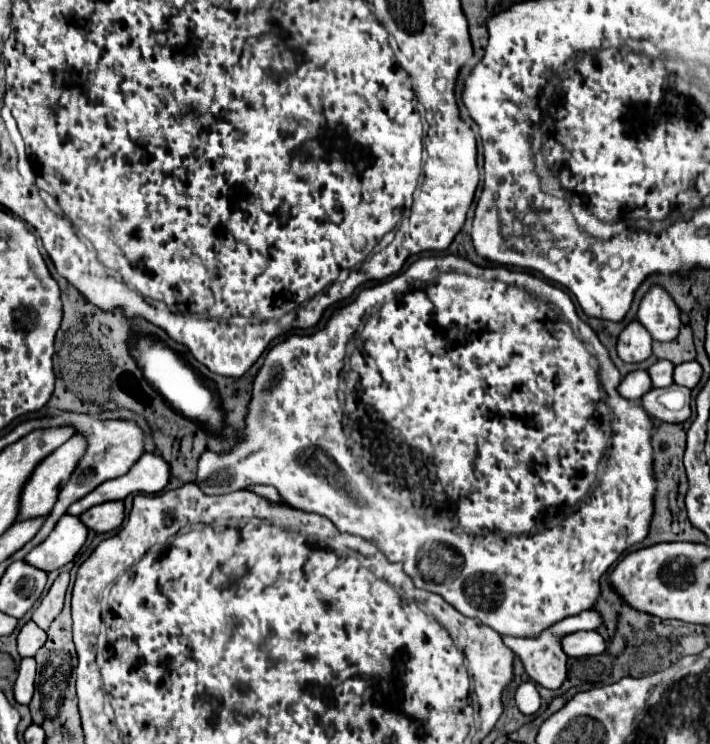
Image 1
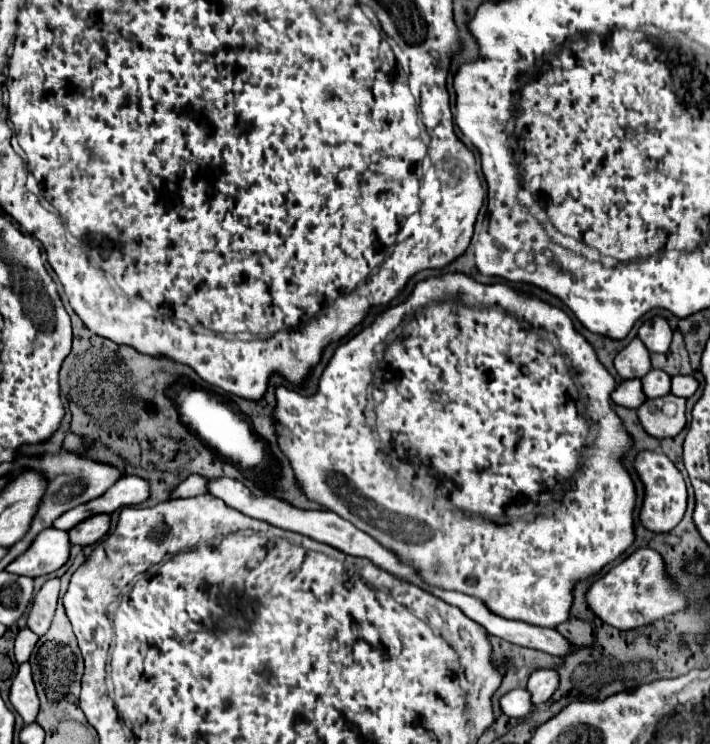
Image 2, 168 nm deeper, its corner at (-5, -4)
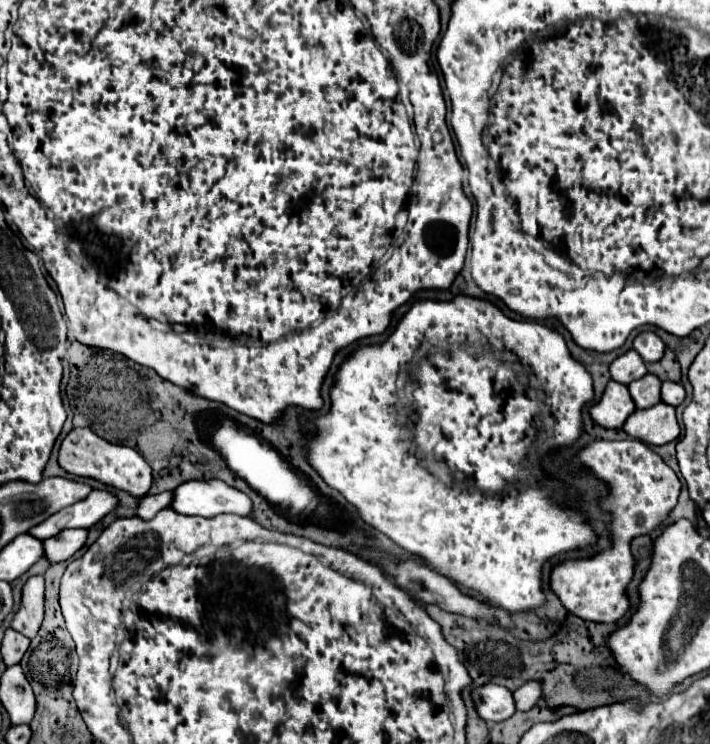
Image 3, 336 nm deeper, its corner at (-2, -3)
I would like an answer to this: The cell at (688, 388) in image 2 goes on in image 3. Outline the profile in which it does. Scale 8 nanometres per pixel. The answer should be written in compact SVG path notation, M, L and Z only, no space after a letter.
M666 381L662 383L662 401L666 401L668 405L678 407L686 397L686 391L682 387L682 383L674 383L674 381Z

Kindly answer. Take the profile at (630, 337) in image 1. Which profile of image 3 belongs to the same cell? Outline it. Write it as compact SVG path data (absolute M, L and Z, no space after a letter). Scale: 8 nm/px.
M634 349L626 351L622 357L618 357L618 359L610 365L610 375L612 375L612 379L618 381L618 383L624 383L624 385L632 383L634 379L644 377L646 373L648 373L648 371L646 371L646 365L644 365L642 357L640 357Z

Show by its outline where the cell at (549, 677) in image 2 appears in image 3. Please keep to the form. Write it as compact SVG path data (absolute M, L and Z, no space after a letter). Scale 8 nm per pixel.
M528 681L520 689L514 691L516 709L518 711L530 711L538 703L540 697L542 697L542 685L538 681Z

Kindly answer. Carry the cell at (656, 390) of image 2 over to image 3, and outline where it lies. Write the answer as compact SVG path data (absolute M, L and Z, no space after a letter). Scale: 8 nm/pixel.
M648 373L642 379L636 379L628 385L636 407L640 407L640 409L646 409L660 401L660 387L662 387L662 381L658 381L658 377L654 377L652 373Z

